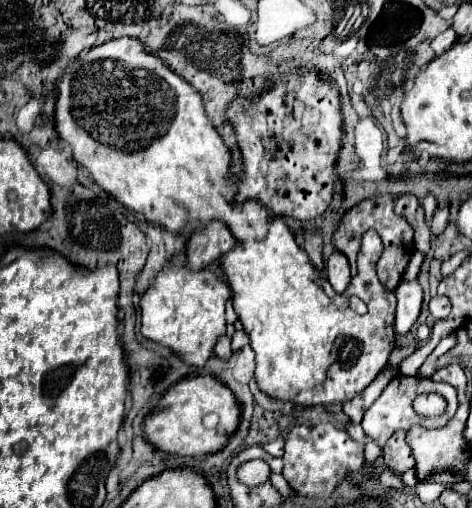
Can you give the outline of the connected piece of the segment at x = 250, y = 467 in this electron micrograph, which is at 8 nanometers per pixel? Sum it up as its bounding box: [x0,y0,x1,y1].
[238,460,270,486]

